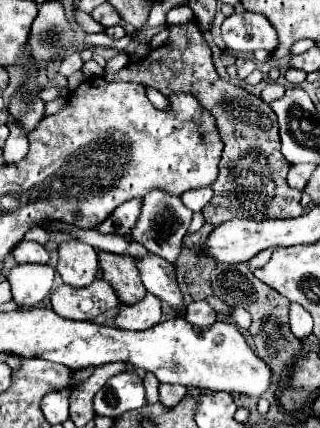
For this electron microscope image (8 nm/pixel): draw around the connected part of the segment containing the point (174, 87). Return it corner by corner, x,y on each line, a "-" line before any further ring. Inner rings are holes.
193,20
179,26
169,26
169,30
171,36
165,46
151,50
139,62
131,62
119,74
103,72
103,78
123,82
137,80
159,90
163,96
191,92
201,100
203,108
215,116
225,148
219,162
219,178
211,186
213,198
203,208
205,222
217,228
237,218
267,220
303,214
301,190
295,190
287,184
287,172
291,164
281,154
279,124
271,106
261,98
249,94
245,88
219,78
211,60
211,50

